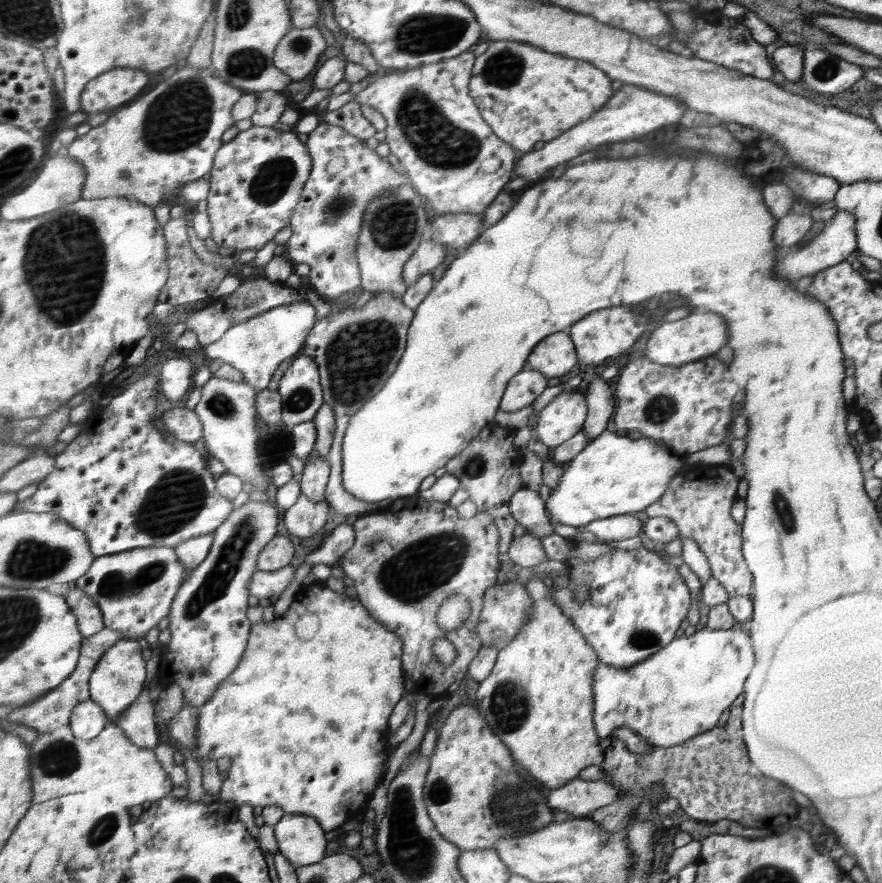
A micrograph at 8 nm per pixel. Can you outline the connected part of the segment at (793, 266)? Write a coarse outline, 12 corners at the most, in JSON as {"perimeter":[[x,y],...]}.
{"perimeter":[[838,211],[806,246],[777,262],[795,283],[857,250],[856,219]]}

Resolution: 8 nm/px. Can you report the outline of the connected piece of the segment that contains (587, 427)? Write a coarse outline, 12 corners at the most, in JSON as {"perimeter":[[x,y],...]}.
{"perimeter":[[596,378],[588,388],[583,431],[592,442],[605,432],[616,400]]}

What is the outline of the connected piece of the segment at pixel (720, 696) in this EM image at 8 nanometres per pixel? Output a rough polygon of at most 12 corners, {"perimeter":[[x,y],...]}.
{"perimeter":[[744,630],[596,668],[595,726],[653,746],[708,730],[755,665]]}

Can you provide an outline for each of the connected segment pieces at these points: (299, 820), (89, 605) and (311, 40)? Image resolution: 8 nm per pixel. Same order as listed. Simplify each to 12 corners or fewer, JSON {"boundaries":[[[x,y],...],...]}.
{"boundaries":[[[284,814],[274,826],[278,851],[295,866],[324,859],[317,818]],[[72,585],[64,596],[82,622],[82,635],[105,628],[101,607]],[[317,25],[292,28],[274,63],[294,81],[316,68],[326,42]]]}

